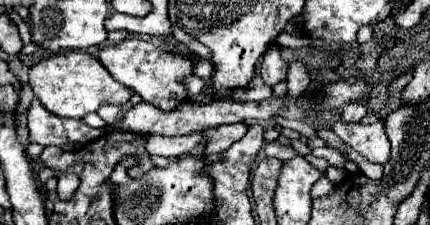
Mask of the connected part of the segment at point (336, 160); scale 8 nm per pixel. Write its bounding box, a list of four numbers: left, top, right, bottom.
[320,146,344,166]

